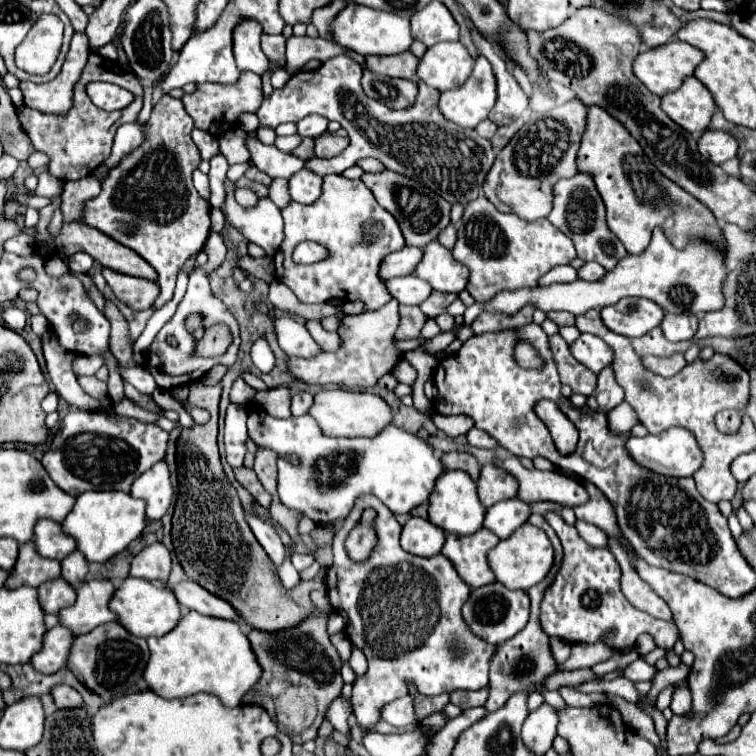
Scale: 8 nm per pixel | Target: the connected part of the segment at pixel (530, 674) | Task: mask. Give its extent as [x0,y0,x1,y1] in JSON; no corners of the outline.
[485,514,563,712]

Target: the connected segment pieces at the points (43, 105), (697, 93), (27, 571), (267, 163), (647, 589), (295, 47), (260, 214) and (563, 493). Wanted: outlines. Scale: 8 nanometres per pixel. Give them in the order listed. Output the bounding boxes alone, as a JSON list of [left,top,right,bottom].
[[21,32,89,116],[661,78,715,132],[5,542,61,588],[247,132,305,178],[607,538,671,620],[285,36,365,76],[225,182,283,254],[495,447,589,506]]

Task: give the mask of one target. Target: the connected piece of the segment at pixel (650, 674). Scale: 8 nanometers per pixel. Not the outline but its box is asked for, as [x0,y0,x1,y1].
[623,660,657,682]

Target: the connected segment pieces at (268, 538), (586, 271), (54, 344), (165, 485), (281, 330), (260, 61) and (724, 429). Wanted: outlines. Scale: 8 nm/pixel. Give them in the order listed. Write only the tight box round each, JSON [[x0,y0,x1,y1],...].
[[247,514,285,566],[577,262,605,282],[41,328,112,410],[131,460,173,520],[273,314,321,358],[233,20,269,76],[715,412,742,434]]

